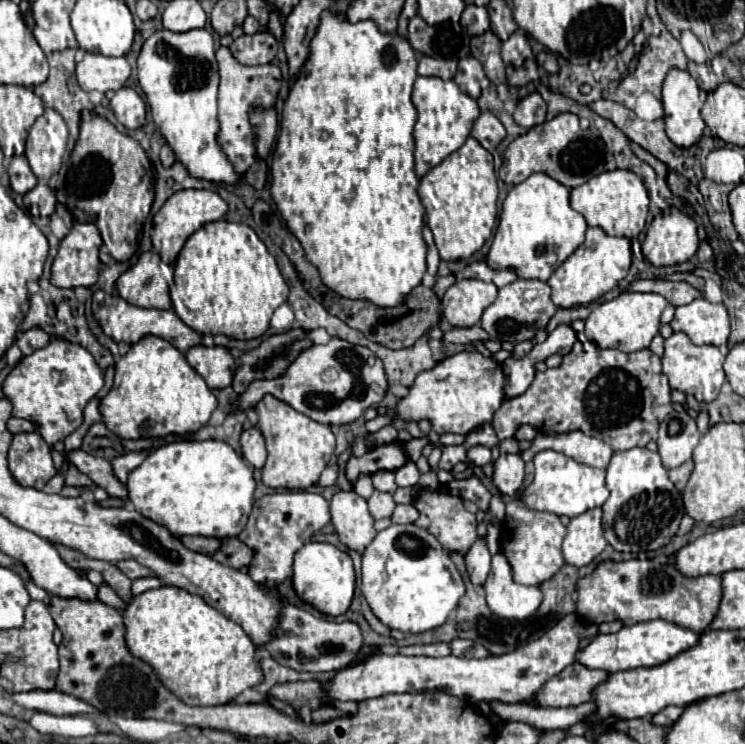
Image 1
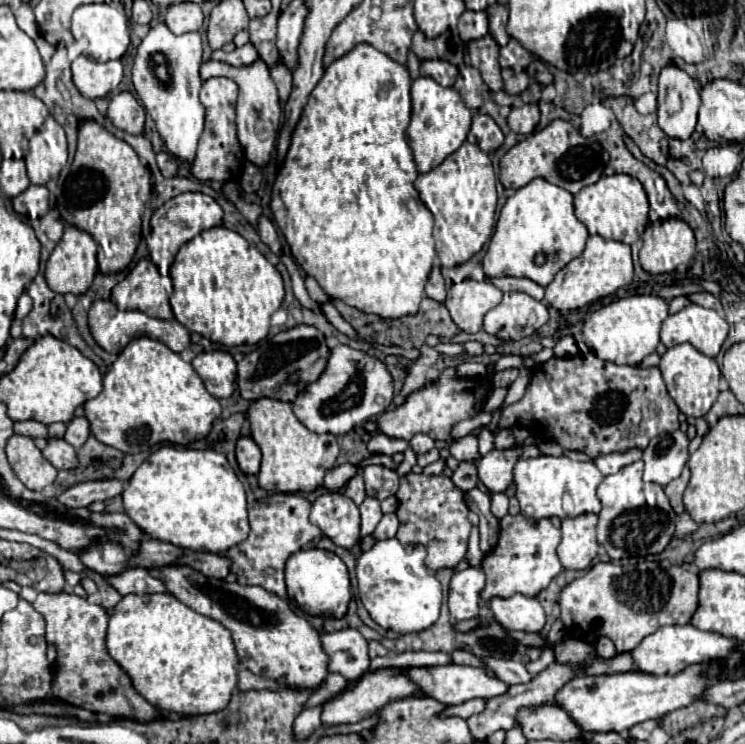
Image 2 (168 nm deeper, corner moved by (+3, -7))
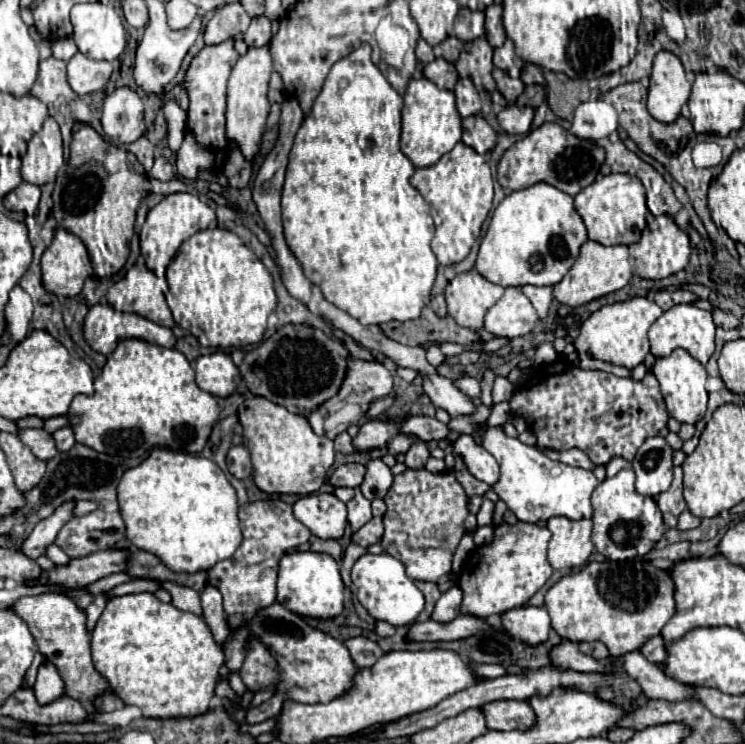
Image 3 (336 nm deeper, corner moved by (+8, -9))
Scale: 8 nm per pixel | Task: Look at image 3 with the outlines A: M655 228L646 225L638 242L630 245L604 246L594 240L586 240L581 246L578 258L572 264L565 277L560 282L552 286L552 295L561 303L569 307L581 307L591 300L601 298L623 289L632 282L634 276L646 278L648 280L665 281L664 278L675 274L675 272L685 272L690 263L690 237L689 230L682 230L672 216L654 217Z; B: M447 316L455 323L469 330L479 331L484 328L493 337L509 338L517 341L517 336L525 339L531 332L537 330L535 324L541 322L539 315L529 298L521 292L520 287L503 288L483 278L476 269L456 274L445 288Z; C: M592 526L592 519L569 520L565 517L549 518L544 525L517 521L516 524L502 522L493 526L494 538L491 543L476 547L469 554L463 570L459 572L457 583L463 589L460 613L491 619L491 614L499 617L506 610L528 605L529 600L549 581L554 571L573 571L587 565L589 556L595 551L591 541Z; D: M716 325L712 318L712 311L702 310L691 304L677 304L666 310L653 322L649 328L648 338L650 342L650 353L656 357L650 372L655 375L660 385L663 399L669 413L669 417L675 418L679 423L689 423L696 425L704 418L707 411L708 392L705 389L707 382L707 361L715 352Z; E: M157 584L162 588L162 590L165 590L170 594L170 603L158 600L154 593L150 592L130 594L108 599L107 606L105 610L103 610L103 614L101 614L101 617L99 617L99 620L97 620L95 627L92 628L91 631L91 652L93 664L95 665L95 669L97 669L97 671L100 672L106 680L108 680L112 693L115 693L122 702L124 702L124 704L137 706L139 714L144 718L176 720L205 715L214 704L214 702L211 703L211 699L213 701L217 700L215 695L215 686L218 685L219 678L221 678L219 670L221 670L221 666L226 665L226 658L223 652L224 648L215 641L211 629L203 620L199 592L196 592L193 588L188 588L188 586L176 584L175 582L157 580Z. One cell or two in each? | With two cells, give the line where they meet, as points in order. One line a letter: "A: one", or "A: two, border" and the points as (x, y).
A: two, border (629, 247), (628, 250), (634, 275)
B: two, border (504, 289), (498, 300), (484, 314), (483, 327)
C: two, border (545, 525), (551, 534), (547, 544), (547, 559), (554, 570)
D: two, border (656, 358), (667, 355), (677, 347), (683, 347), (704, 365)
E: two, border (170, 603), (179, 609), (201, 615)

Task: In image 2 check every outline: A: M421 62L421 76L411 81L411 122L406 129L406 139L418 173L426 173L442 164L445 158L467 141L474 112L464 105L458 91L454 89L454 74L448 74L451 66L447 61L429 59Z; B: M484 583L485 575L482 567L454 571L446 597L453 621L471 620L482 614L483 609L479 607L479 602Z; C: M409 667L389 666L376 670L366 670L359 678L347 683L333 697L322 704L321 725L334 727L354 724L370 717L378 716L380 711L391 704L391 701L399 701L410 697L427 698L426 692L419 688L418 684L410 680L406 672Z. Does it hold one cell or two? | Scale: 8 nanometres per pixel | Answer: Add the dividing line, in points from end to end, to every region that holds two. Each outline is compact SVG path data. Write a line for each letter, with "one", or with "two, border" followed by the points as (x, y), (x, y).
A: two, border (421, 75), (435, 79), (444, 86), (452, 87)
B: one
C: one

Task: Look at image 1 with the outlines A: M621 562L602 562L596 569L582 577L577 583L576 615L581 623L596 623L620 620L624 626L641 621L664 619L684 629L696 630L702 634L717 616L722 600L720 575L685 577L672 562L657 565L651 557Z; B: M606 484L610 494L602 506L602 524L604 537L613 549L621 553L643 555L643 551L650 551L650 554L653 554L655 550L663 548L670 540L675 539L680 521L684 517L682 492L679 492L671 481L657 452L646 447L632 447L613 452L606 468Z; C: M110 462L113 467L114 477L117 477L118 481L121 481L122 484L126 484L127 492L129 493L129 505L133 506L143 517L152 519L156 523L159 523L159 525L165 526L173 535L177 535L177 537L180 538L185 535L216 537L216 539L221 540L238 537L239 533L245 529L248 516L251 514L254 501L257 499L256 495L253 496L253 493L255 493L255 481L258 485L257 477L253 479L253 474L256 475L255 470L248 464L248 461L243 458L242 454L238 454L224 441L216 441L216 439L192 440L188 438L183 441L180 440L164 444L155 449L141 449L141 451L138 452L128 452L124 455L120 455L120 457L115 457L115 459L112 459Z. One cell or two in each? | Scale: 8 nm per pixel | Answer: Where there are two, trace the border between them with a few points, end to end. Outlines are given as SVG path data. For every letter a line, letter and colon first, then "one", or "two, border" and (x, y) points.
A: one
B: one
C: two, border (153, 449), (128, 475), (126, 483)

